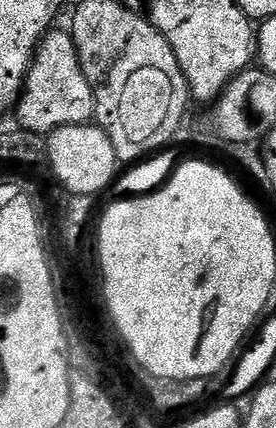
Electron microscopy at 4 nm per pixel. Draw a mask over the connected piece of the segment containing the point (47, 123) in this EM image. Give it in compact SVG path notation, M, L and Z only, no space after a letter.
M58 28L45 34L38 51L30 61L30 71L26 74L26 84L18 96L16 103L17 125L23 130L48 136L61 126L85 126L94 118L94 93L84 76L84 68L80 64L80 56L76 52L73 33L66 34Z

